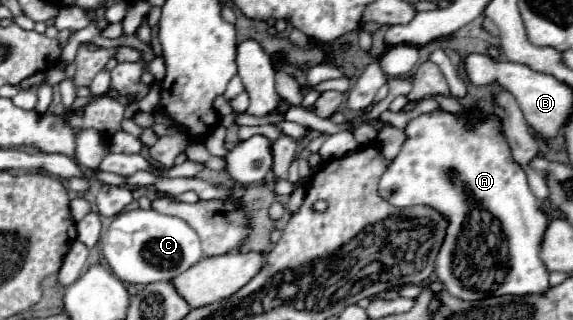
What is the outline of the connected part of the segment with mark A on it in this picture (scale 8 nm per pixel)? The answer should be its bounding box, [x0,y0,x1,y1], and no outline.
[379,110,551,300]

